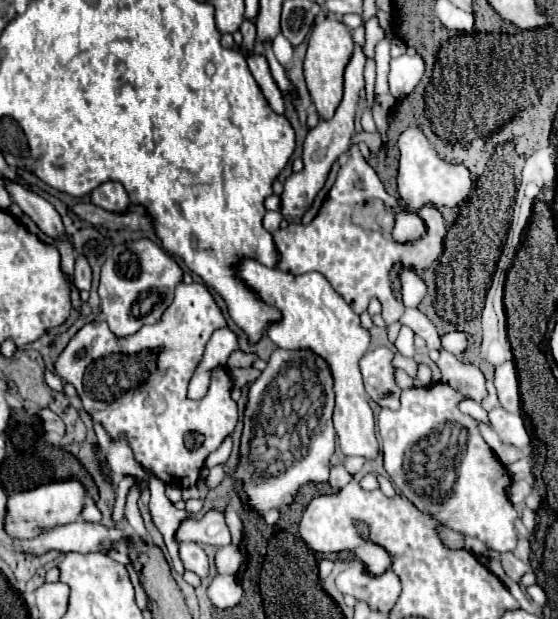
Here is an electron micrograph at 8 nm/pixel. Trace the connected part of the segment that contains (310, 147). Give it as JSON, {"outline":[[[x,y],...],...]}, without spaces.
{"outline":[[[354,44],[354,54],[350,56],[350,62],[346,64],[344,70],[344,98],[334,114],[332,120],[324,122],[320,120],[316,128],[312,128],[304,140],[304,170],[298,173],[292,173],[290,178],[284,184],[284,192],[280,196],[280,214],[282,216],[292,216],[292,218],[300,218],[308,206],[312,204],[314,196],[318,194],[318,188],[324,186],[326,176],[332,168],[332,164],[336,162],[336,158],[340,154],[344,154],[350,148],[350,136],[354,132],[354,116],[356,116],[356,102],[358,102],[358,94],[364,88],[364,64],[366,64],[366,56],[362,52],[362,48],[358,44]]]}

